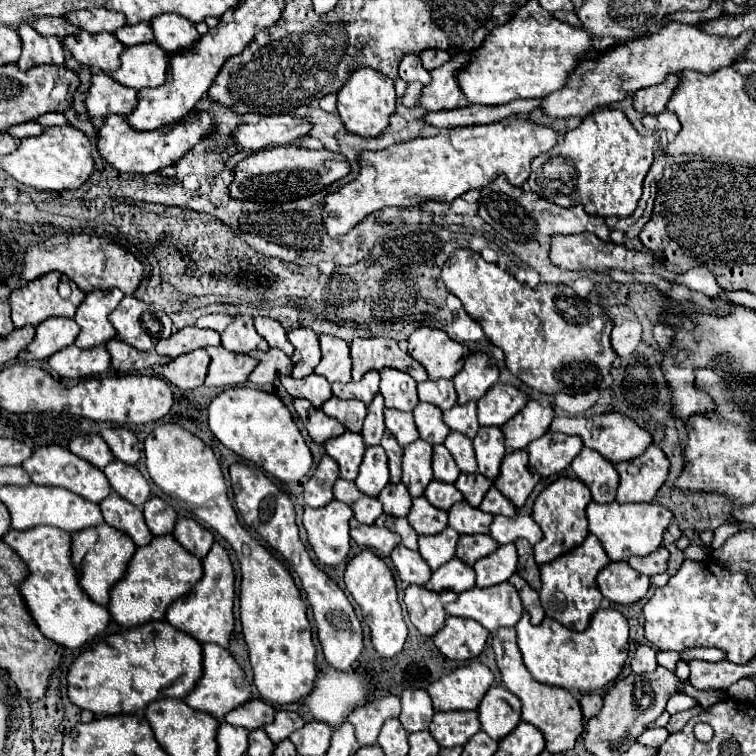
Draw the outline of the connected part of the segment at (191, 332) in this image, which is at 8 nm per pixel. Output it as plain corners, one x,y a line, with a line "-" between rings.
187,326
187,328
181,328
179,332
171,334
169,338
159,340
157,352
161,356
177,358
177,356
193,352
197,348
219,346
219,344
221,344
221,338
219,338
219,334
215,330
201,330
197,326

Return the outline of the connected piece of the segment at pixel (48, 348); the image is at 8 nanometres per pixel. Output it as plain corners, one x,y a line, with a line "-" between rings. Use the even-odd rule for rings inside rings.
47,318
37,326
37,334
33,342
19,354
19,360
47,360
53,352
75,342
79,334
79,326
71,318

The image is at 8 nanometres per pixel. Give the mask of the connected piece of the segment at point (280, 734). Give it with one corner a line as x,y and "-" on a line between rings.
281,710
281,712
275,714
275,722
267,724
263,730
277,744
277,742
285,740
291,732
295,732
295,730
299,730
303,726
305,726
305,722
303,722
303,718
297,712
285,712
285,710

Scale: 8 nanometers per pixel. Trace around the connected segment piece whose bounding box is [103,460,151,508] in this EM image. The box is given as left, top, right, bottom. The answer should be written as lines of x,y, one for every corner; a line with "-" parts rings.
113,460
105,466
103,472
107,474
111,488
119,496
123,496
131,504
135,504
137,508
143,508
143,502
149,500
149,496
151,496
149,482
137,470
137,466
129,466
129,464
123,464
121,460

